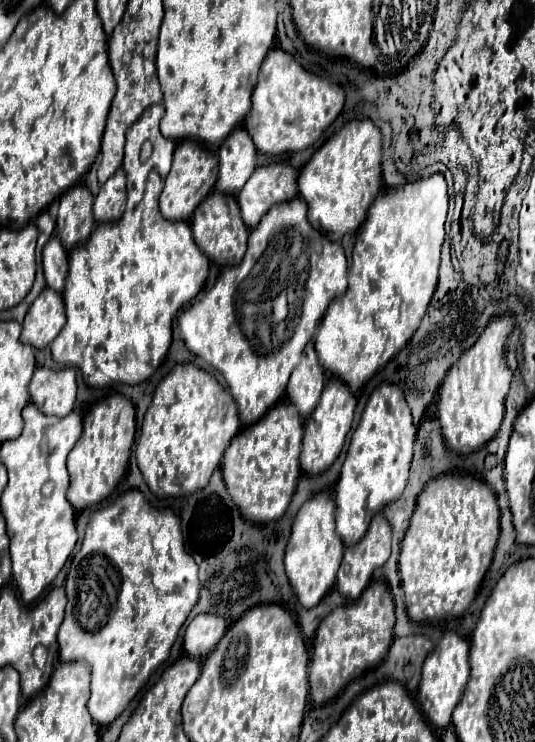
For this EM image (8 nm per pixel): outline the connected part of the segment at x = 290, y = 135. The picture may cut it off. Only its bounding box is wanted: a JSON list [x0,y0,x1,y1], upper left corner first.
[245,48,345,154]

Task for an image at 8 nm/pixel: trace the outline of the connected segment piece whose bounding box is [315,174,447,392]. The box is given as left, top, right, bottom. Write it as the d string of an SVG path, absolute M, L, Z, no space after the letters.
M431 174L419 182L409 182L403 188L389 188L369 208L365 222L357 232L353 262L349 268L347 292L333 298L315 336L315 350L321 366L341 378L351 392L357 392L387 360L391 360L413 336L415 328L427 310L427 304L437 286L439 254L443 246L443 224L447 218L447 184L443 174Z

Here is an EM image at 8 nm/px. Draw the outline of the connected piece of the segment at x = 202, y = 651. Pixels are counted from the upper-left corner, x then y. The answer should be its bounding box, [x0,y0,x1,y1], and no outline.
[183,614,227,658]

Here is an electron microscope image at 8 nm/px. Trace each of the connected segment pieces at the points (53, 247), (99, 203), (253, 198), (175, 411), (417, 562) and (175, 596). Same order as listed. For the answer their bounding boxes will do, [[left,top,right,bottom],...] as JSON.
[[43,236,67,294],[93,168,127,222],[237,162,297,228],[135,364,241,498],[399,474,499,622],[57,490,199,726]]

